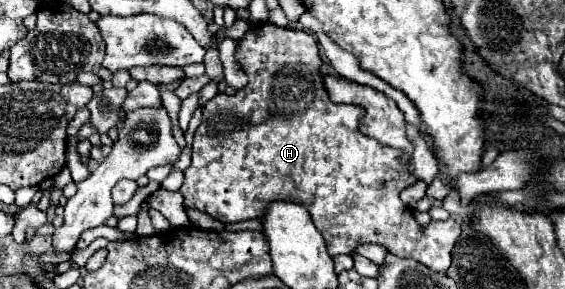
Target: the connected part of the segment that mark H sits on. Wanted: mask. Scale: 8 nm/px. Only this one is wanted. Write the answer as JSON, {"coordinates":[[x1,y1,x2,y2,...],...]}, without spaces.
{"coordinates":[[262,24,250,28,236,46,236,60,248,76,248,86,232,96,216,94,204,106,204,118,194,134,192,164,186,168,182,184,182,196,186,208,196,208,212,218,230,224,252,218,262,218,268,204,274,200,286,200,302,204,320,234,326,240,328,254,354,254,358,244,374,242,400,258,414,258,434,272,446,272,450,268,450,254,460,236,460,224,450,218,446,222,430,222,424,230,414,216,406,216,406,206,400,200,400,192,414,184,414,168,408,162,398,160,400,152,388,148,374,138,358,132,358,108,352,104,336,106,328,100,322,78,314,72,310,78,300,74,298,66,280,66,280,58,300,58,302,38,310,34,302,30,288,30,274,24]]}

